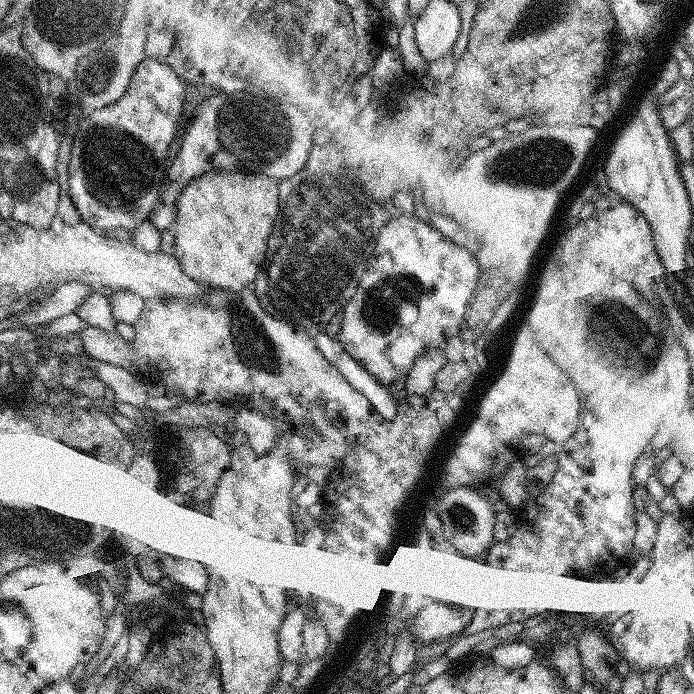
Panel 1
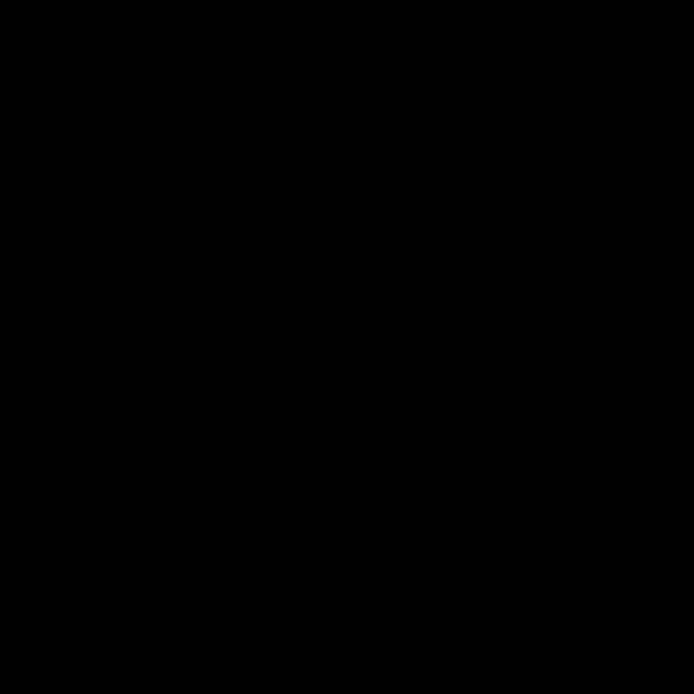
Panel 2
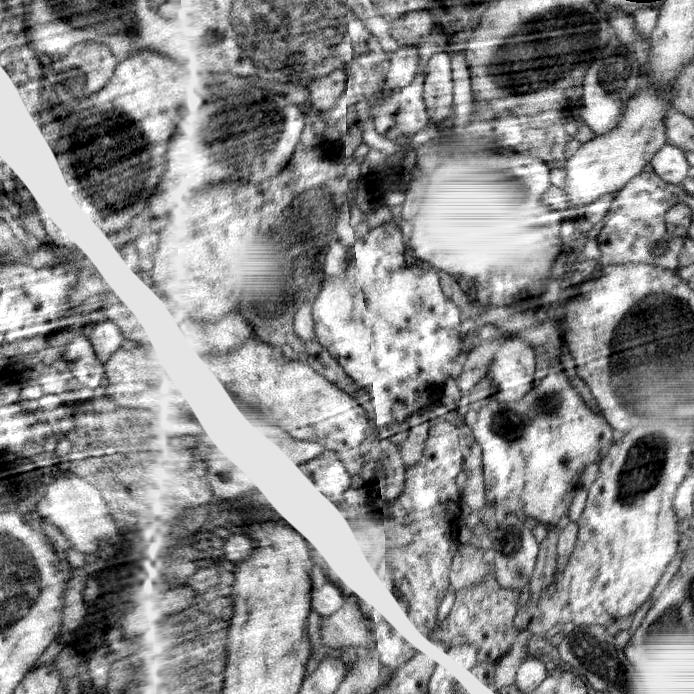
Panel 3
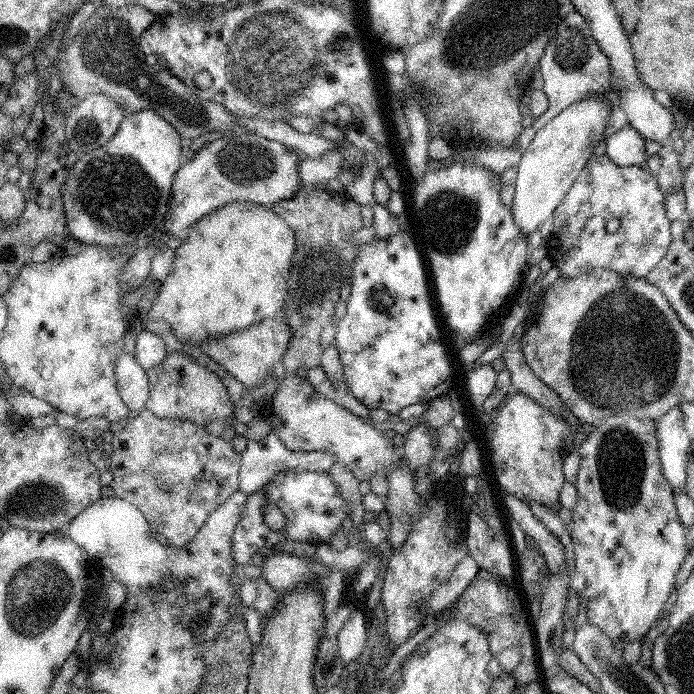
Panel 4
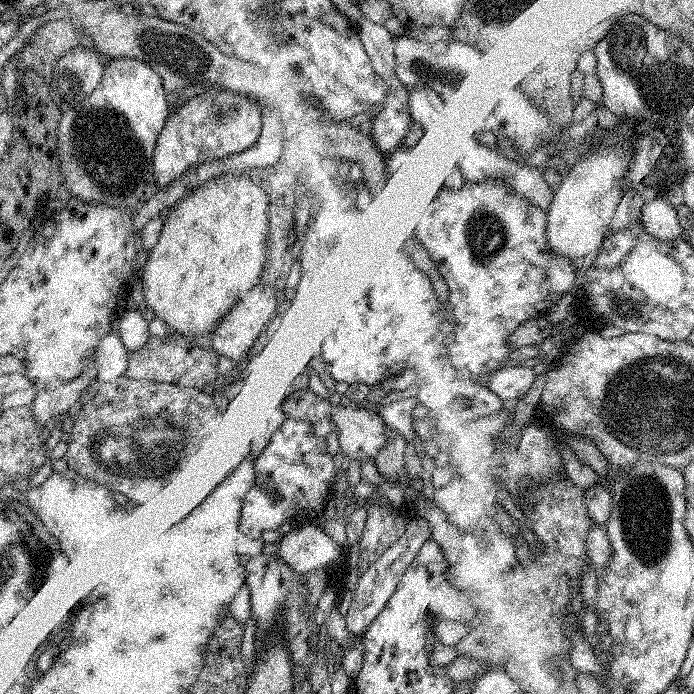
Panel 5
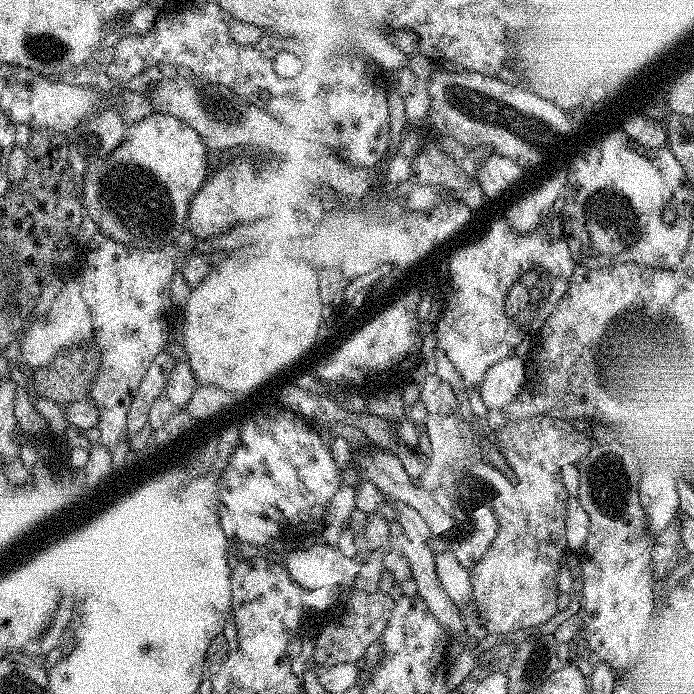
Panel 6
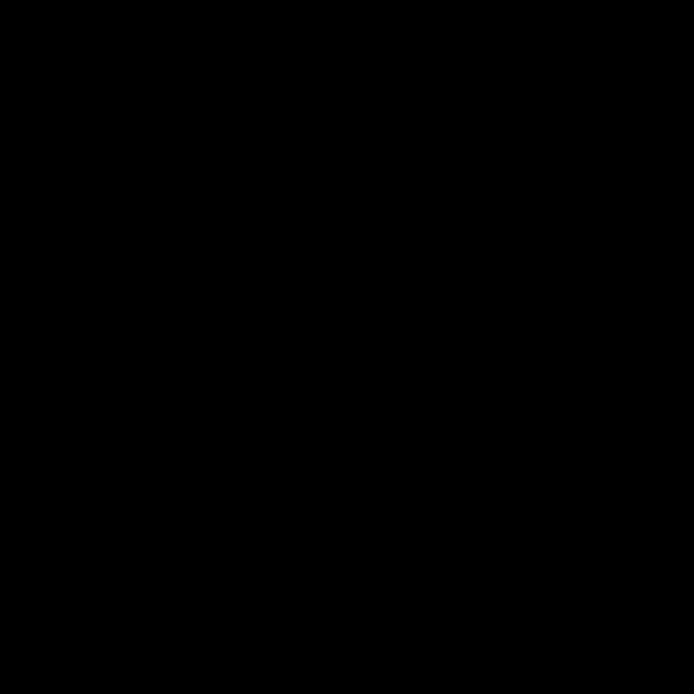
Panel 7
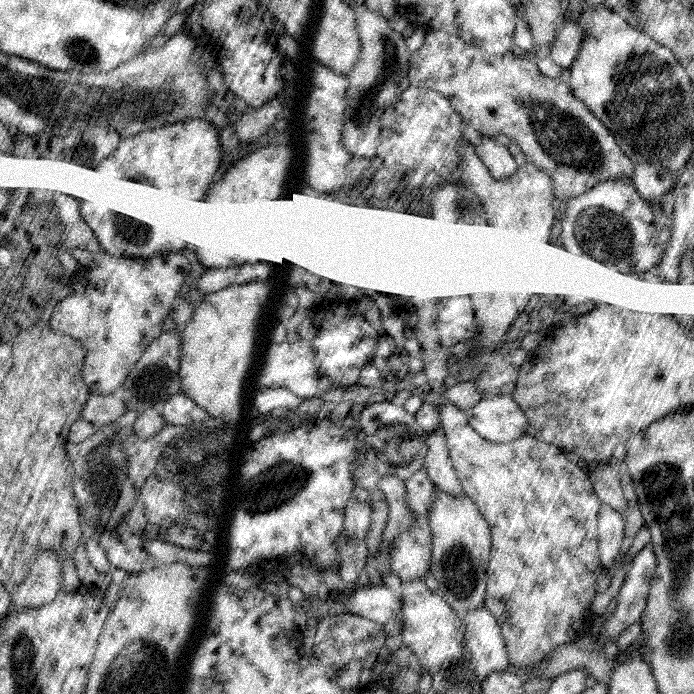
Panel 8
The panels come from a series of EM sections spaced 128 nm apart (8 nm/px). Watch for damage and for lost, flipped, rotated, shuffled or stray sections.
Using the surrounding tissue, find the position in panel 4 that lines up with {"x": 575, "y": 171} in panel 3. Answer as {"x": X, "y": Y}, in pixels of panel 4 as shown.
{"x": 532, "y": 162}

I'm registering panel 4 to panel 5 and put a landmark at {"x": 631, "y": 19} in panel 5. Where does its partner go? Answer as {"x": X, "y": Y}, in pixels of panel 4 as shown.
{"x": 577, "y": 28}

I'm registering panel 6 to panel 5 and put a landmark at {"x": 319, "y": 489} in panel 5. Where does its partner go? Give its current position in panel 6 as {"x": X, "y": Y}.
{"x": 308, "y": 501}

